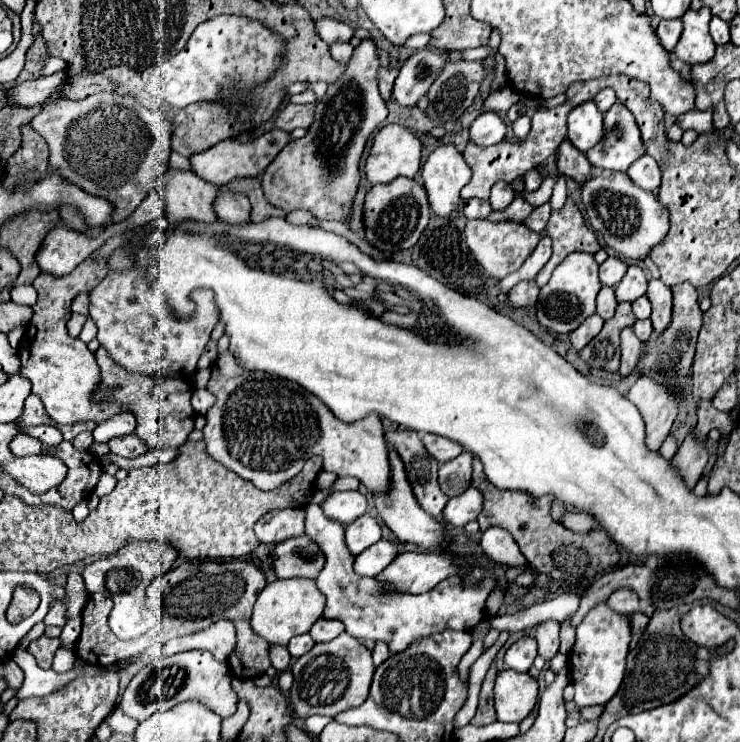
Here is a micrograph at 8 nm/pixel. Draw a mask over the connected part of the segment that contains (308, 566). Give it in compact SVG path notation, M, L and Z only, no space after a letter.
M304 534L288 538L274 548L274 572L278 578L318 578L324 568L324 554Z

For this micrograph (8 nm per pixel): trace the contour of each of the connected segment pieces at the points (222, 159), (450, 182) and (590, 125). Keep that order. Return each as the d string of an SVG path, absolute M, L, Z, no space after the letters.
M272 128L268 130L266 134L262 134L260 138L248 142L248 144L242 144L238 140L222 140L218 142L216 146L212 146L210 150L204 150L202 154L192 154L190 156L190 164L192 164L192 170L204 178L206 182L214 184L214 186L224 186L228 184L232 178L238 178L238 176L258 176L260 172L264 172L264 168L276 158L276 154L292 140L290 132L286 130L278 130L278 128Z
M444 144L428 156L422 166L422 178L436 216L450 216L456 210L462 200L460 190L470 182L470 176L470 166L452 144Z
M592 100L576 106L568 116L568 140L580 152L594 148L604 134L602 118L602 112L596 108Z

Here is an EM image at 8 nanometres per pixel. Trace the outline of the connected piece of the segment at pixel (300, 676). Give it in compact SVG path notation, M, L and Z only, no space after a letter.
M342 632L338 638L326 644L314 644L308 654L300 656L294 662L290 672L294 674L294 684L288 700L294 716L300 720L312 714L324 714L334 718L336 714L354 708L366 700L374 674L374 662L372 652L360 640Z

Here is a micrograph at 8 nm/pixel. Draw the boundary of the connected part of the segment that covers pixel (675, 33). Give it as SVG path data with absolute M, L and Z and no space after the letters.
M660 20L656 34L658 34L662 46L666 46L666 50L672 52L682 34L682 20Z

